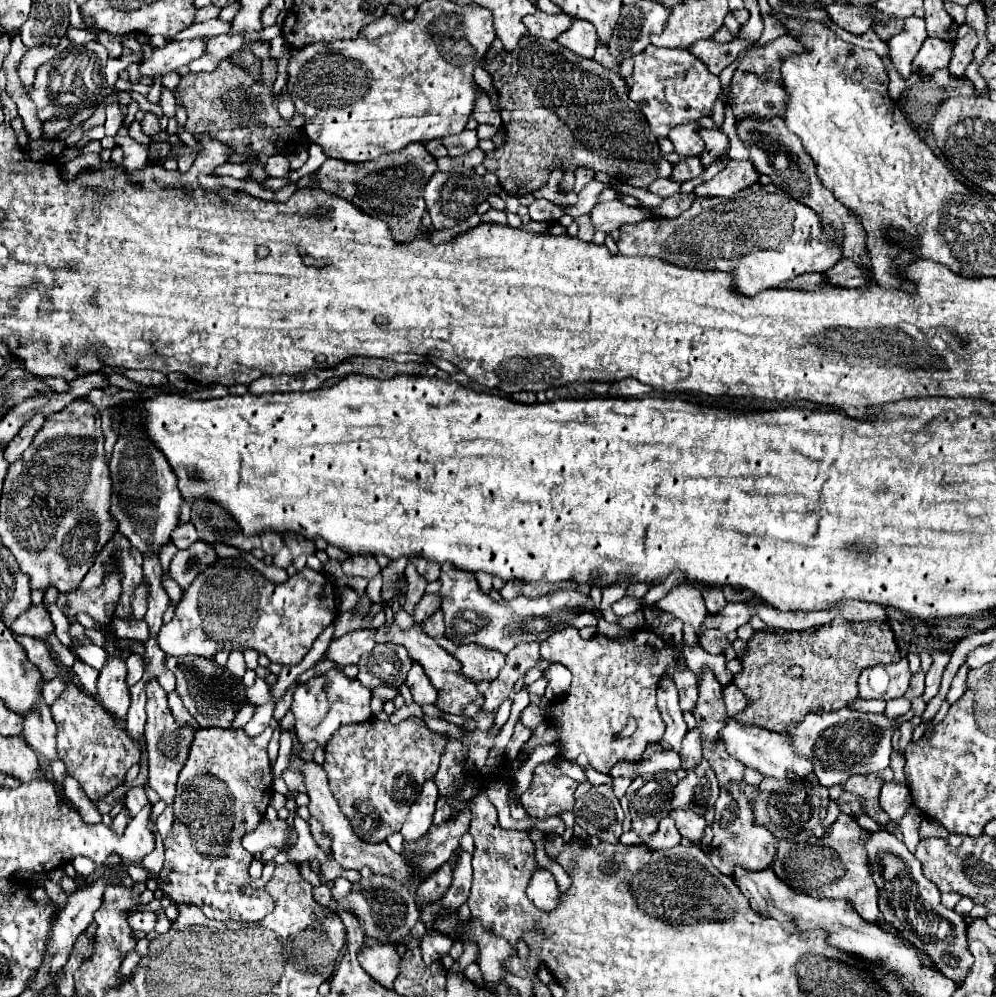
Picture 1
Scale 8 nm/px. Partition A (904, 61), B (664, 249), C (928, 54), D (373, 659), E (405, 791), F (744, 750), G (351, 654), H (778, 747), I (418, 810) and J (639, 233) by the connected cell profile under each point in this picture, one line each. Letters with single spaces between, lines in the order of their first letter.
A
B J
C
D
E
F H
G
I

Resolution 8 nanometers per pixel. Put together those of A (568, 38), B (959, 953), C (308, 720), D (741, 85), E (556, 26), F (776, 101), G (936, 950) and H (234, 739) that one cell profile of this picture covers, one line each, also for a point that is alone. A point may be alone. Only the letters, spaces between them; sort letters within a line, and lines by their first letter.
A
B G
C
D F
E
H

